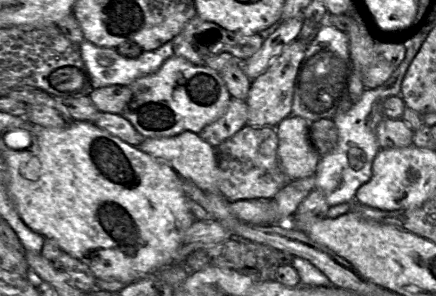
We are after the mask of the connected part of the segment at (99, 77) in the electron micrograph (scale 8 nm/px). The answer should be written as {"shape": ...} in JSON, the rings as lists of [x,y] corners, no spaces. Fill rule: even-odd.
{"shape":[[[85,39],[79,45],[81,57],[89,72],[93,90],[114,84],[129,86],[138,78],[156,72],[165,60],[174,55],[171,41],[152,51],[142,50],[142,53],[136,58],[123,57],[117,53],[115,48],[99,47]]]}

